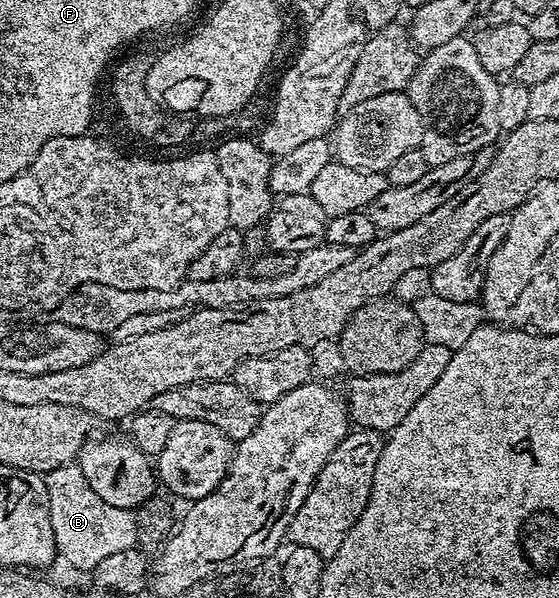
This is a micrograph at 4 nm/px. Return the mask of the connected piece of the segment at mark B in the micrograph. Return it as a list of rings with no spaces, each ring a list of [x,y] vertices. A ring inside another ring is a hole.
[[[80,463],[59,466],[44,473],[44,478],[49,491],[51,530],[62,561],[65,559],[71,567],[88,573],[110,554],[120,554],[122,550],[138,547],[134,513],[130,509],[103,502],[103,498],[91,490],[87,478],[83,478]]]

